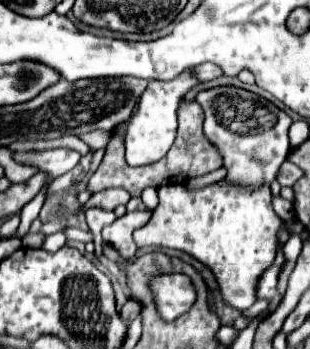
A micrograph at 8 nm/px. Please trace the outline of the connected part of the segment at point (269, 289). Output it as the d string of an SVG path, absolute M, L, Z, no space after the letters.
M284 233L284 237L280 237L280 253L276 257L276 265L272 269L268 269L268 273L264 273L264 277L260 277L260 285L258 285L258 299L270 299L270 311L274 311L282 299L282 295L278 293L276 289L276 281L278 281L278 273L280 273L280 267L284 263L284 257L282 257L282 245L288 241L288 233Z

